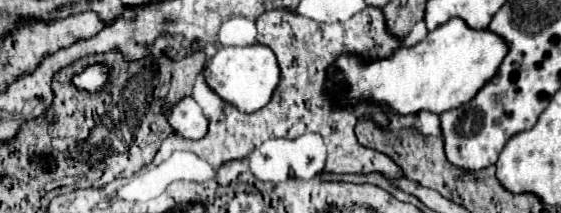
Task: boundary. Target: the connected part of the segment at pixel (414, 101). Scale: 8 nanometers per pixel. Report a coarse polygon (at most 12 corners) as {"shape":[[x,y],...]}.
{"shape":[[453,18],[367,64],[339,56],[341,102],[405,116],[469,102],[509,46]]}

